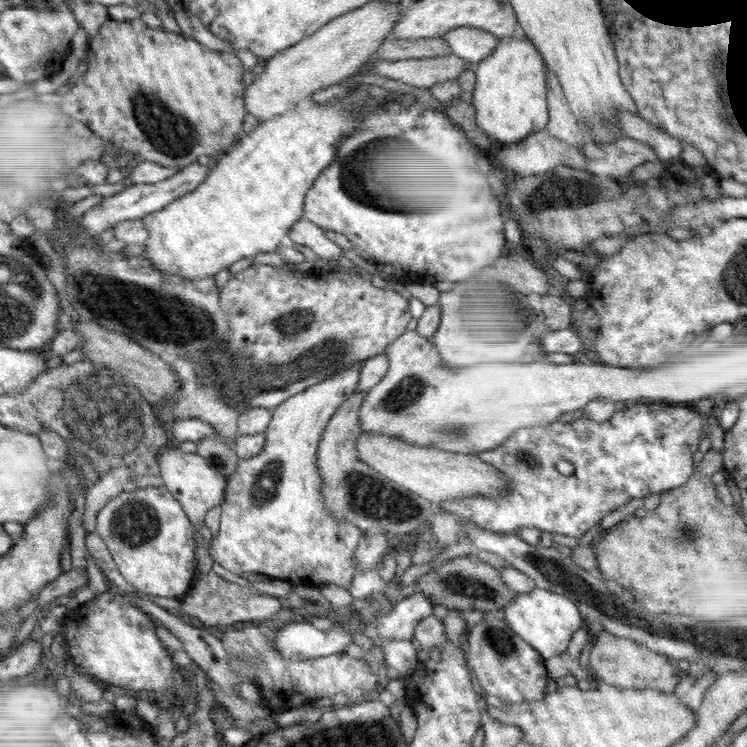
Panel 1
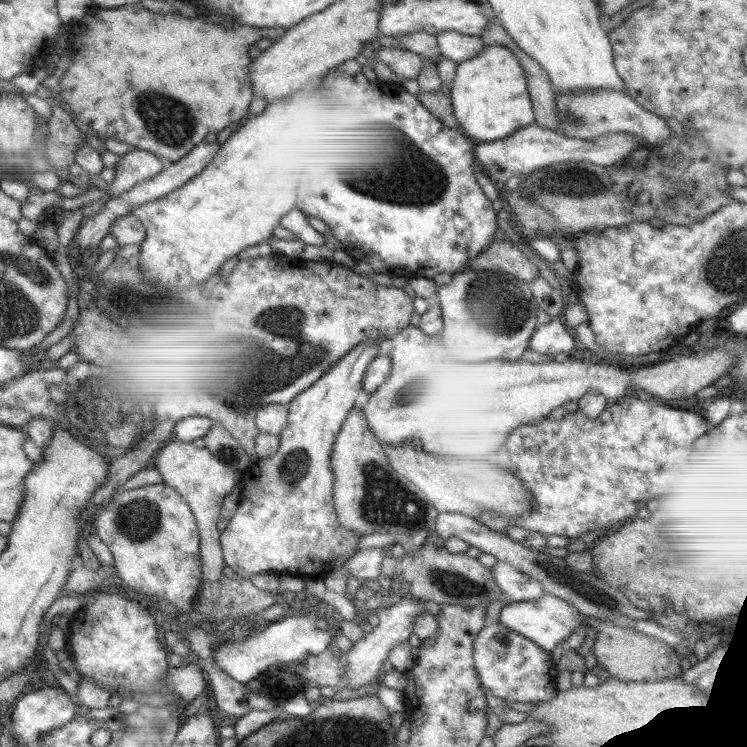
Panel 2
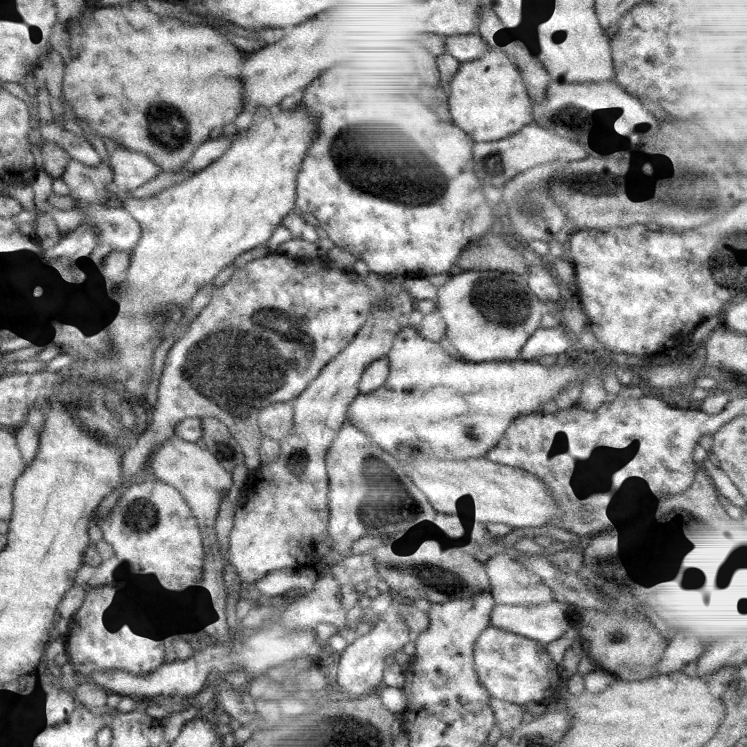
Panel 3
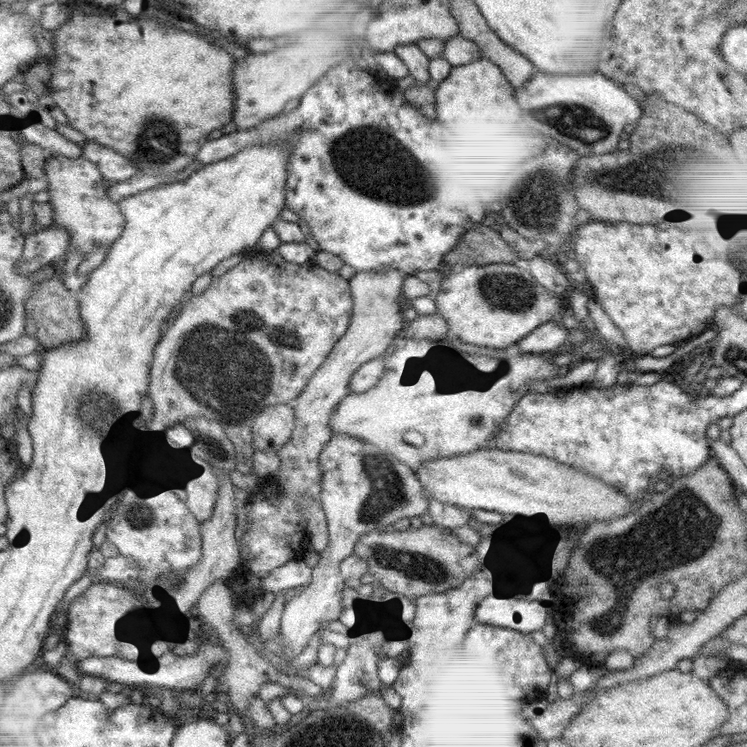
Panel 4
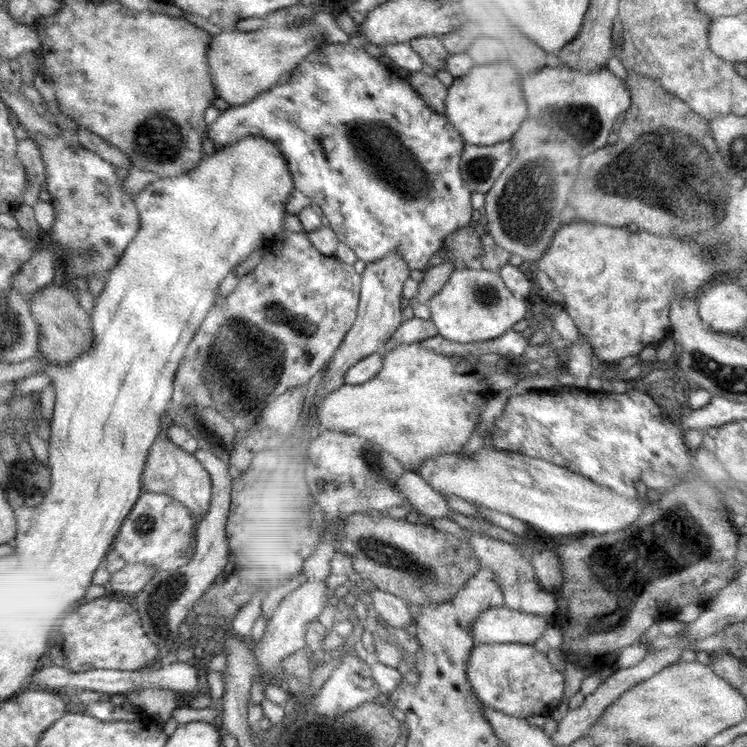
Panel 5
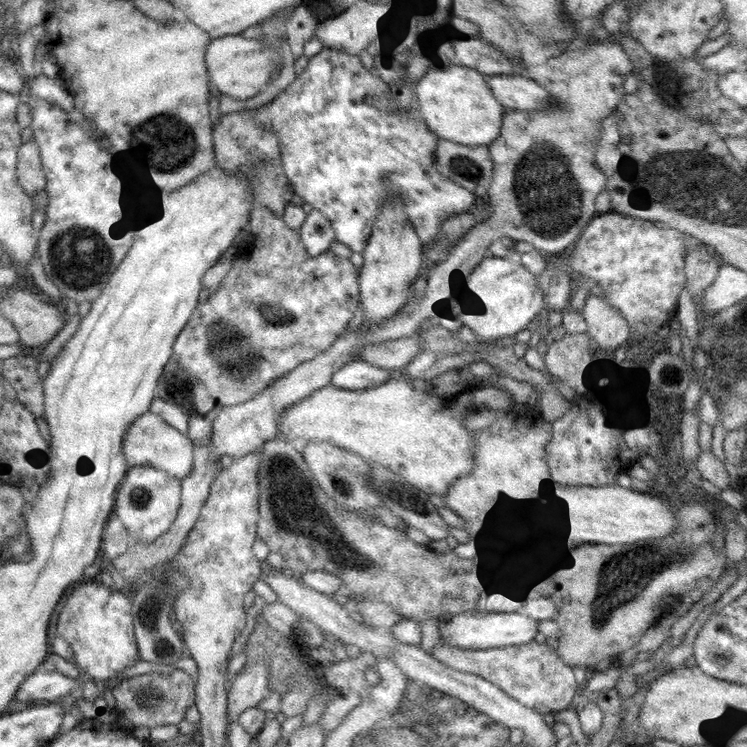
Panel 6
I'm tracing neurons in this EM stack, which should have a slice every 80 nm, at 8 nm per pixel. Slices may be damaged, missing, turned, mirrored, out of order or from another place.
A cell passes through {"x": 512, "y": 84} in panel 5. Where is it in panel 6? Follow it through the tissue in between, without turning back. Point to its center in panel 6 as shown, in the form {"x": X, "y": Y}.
{"x": 456, "y": 106}

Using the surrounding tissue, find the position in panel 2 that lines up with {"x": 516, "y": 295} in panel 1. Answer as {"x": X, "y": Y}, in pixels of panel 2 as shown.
{"x": 515, "y": 286}

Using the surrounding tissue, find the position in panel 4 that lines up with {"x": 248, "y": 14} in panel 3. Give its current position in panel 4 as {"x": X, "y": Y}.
{"x": 253, "y": 20}

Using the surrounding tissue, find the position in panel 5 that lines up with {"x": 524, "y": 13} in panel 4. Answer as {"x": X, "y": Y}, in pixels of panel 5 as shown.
{"x": 540, "y": 9}

